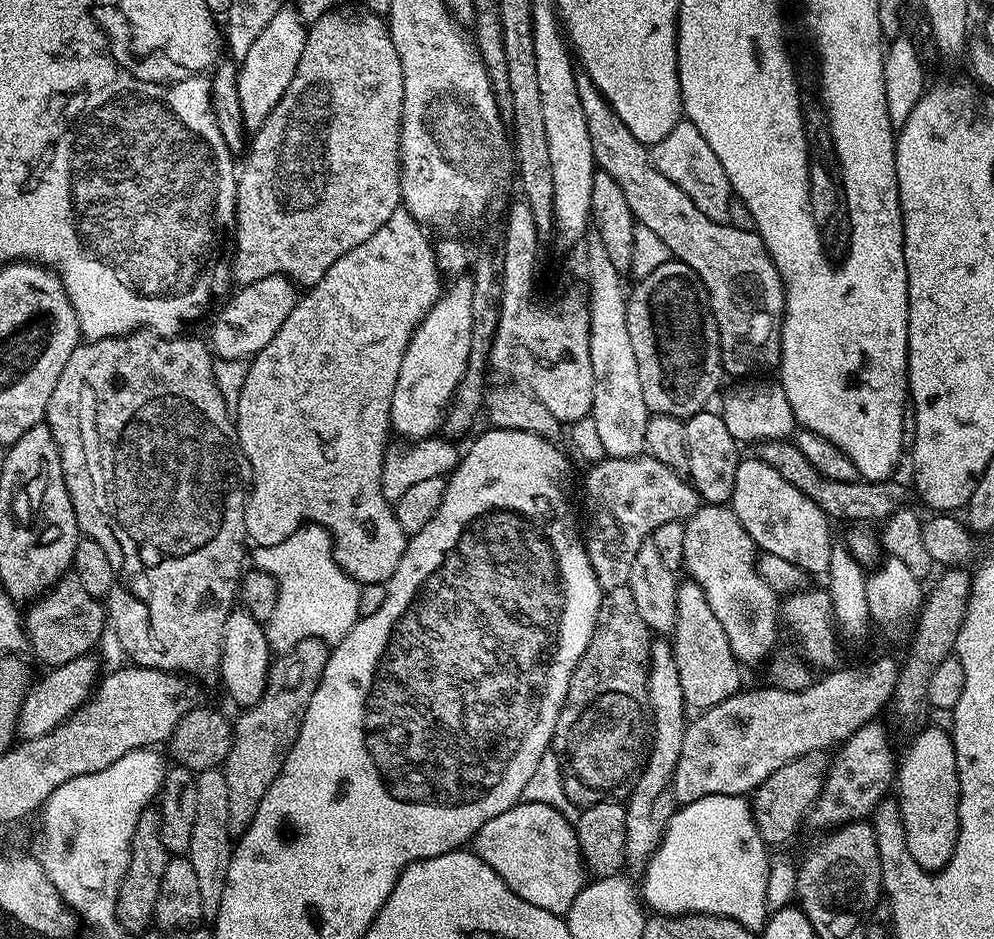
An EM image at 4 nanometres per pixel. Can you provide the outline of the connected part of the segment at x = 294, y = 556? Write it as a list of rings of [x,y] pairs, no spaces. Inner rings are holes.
[[[302,524],[298,530],[277,538],[273,544],[255,549],[255,567],[274,578],[278,586],[278,602],[274,614],[264,624],[264,633],[273,653],[288,652],[306,638],[318,638],[334,646],[360,619],[358,594],[360,585],[338,566],[332,553],[332,536],[317,524]]]

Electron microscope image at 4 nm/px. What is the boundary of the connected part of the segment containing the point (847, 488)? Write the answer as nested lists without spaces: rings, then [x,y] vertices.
[[[791,439],[762,440],[755,445],[755,455],[762,462],[766,462],[790,486],[802,490],[806,498],[810,498],[818,507],[823,510],[829,521],[836,520],[884,520],[887,516],[892,516],[908,500],[910,488],[907,483],[899,484],[896,478],[886,480],[871,481],[863,478],[857,478],[850,482],[834,482],[832,478],[826,478],[820,472],[814,470],[812,463],[798,450],[798,446]]]

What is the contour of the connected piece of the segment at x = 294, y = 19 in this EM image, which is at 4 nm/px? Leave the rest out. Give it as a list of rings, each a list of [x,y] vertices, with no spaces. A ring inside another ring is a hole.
[[[282,7],[263,27],[262,34],[254,38],[246,58],[239,61],[236,74],[238,102],[242,106],[243,124],[247,131],[255,132],[260,128],[286,92],[286,86],[290,86],[290,78],[294,78],[294,70],[298,70],[298,58],[302,58],[307,37],[308,28],[295,7]]]

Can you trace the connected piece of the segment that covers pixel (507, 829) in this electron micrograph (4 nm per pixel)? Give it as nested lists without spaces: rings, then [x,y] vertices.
[[[521,802],[498,814],[498,818],[490,818],[490,822],[486,822],[486,826],[479,828],[472,837],[470,848],[478,858],[482,858],[482,862],[486,862],[486,866],[490,866],[490,870],[494,870],[494,874],[498,874],[498,878],[502,878],[502,882],[506,882],[510,890],[514,890],[514,894],[518,894],[518,898],[531,902],[533,906],[542,906],[542,910],[567,914],[586,883],[586,865],[580,855],[573,821],[545,804]]]

